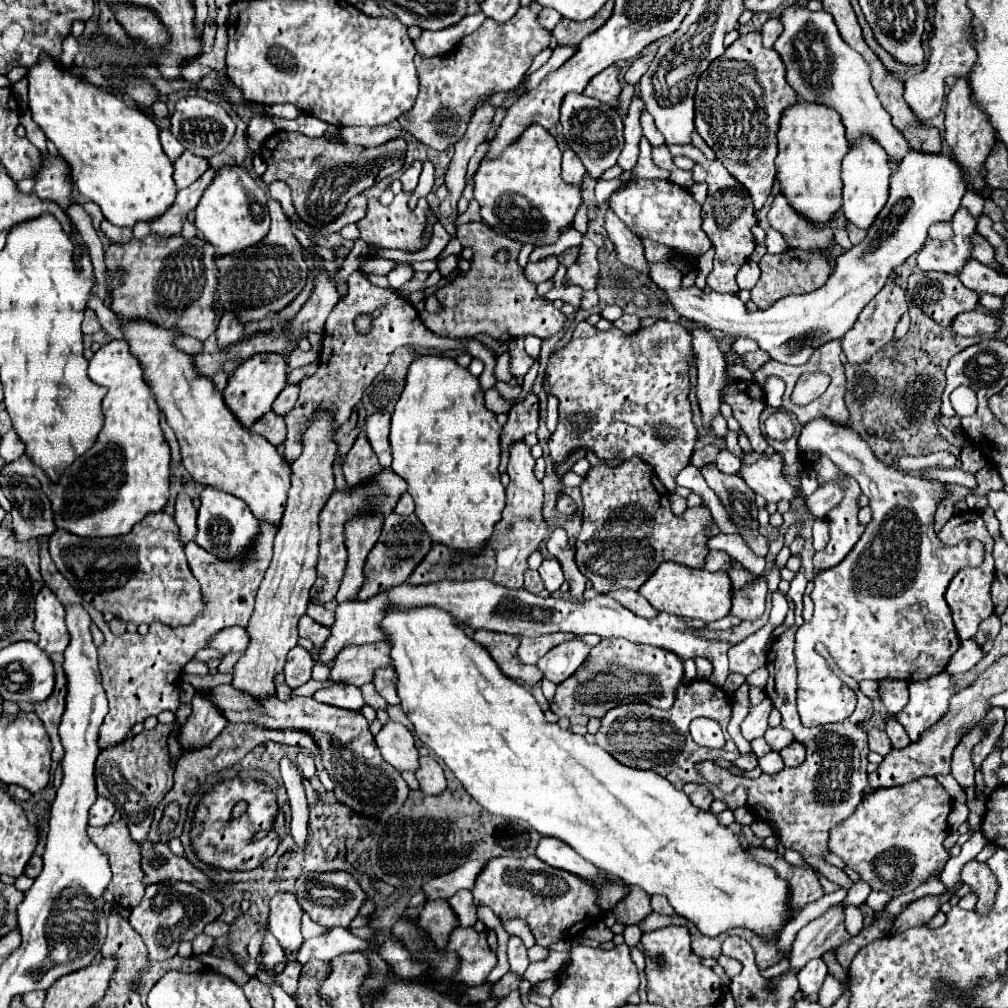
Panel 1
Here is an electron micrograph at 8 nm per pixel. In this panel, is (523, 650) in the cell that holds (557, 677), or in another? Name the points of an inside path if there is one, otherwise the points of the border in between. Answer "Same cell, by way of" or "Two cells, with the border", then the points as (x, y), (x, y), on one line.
Two cells, with the border (537, 666), (537, 662), (550, 649), (575, 636)

